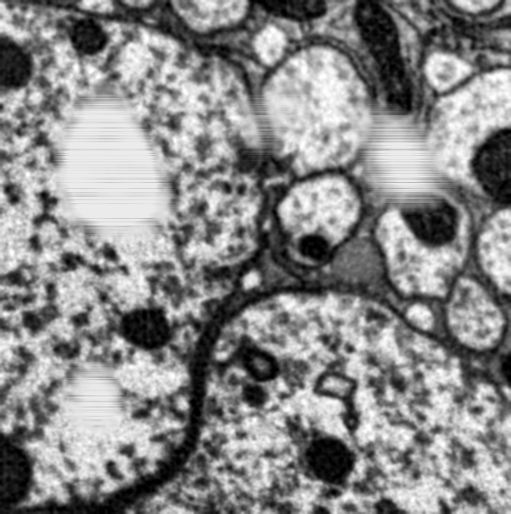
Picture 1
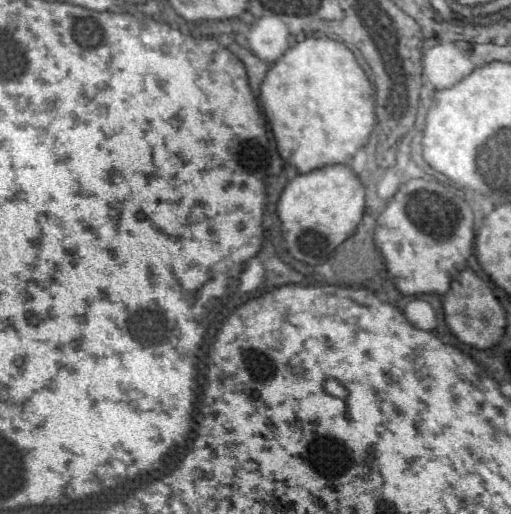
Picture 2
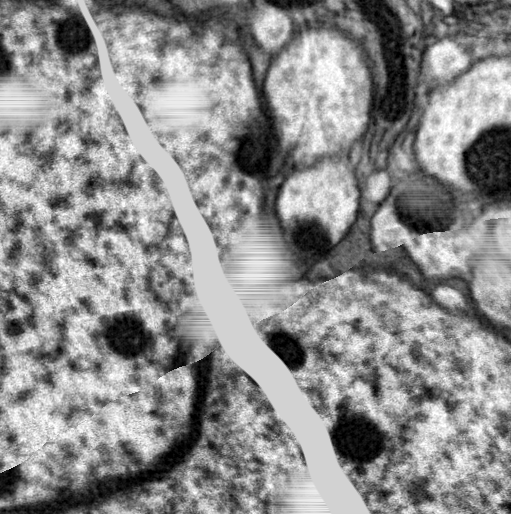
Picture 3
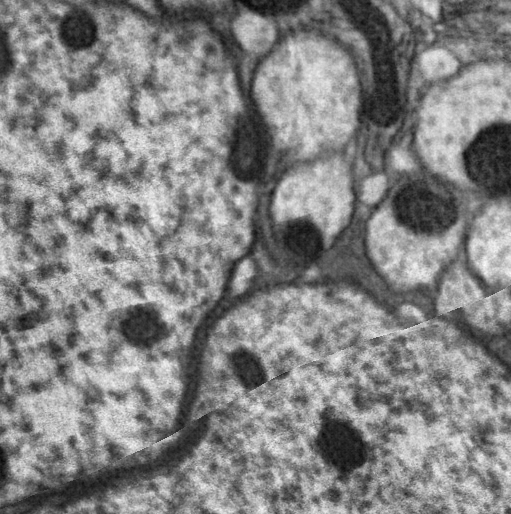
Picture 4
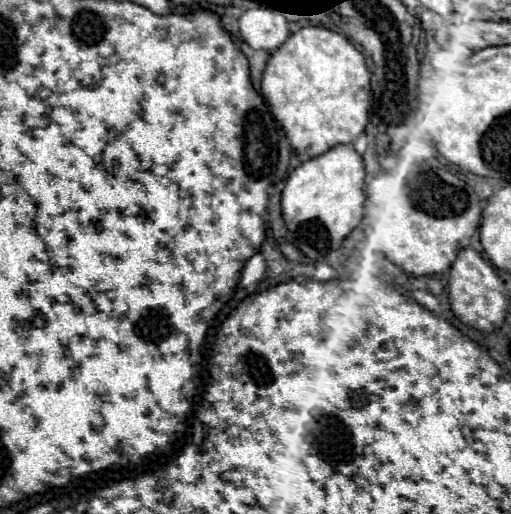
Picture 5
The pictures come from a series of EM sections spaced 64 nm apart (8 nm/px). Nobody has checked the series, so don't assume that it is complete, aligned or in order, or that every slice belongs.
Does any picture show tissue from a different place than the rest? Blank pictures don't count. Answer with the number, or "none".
none

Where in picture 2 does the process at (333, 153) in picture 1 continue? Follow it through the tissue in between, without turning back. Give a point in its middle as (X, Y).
(320, 102)

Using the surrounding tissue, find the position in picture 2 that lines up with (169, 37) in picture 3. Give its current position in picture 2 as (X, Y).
(170, 39)

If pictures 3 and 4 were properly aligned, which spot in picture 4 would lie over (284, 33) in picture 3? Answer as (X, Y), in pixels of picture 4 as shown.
(269, 42)

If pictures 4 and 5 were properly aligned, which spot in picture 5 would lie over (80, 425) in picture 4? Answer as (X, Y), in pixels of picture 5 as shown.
(89, 426)

